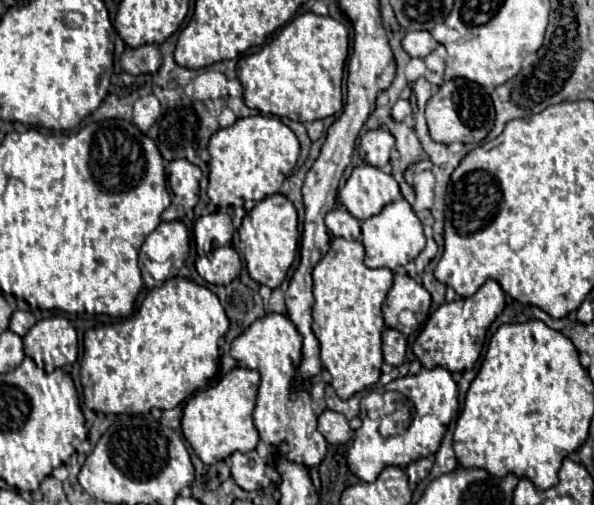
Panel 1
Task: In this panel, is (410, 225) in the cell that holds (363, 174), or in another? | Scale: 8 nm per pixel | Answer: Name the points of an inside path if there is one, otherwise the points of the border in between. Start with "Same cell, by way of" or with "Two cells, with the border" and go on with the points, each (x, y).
Two cells, with the border (360, 221), (376, 215), (385, 205), (402, 198)

